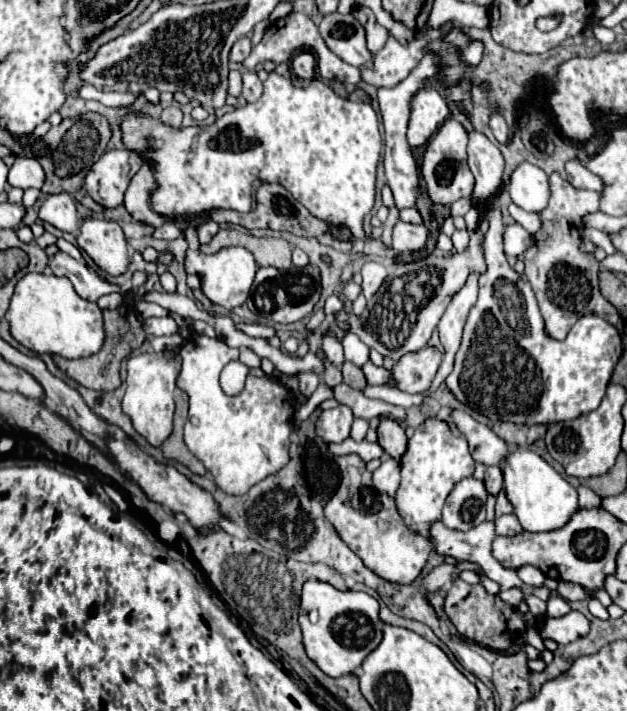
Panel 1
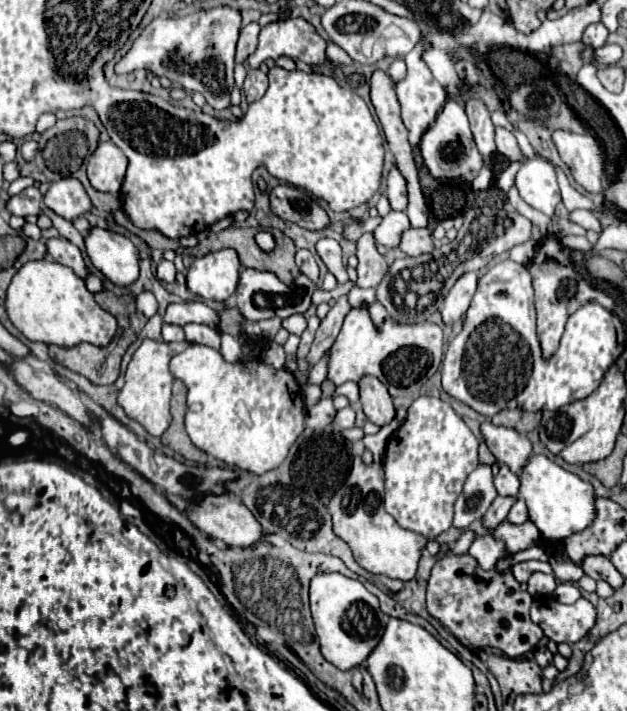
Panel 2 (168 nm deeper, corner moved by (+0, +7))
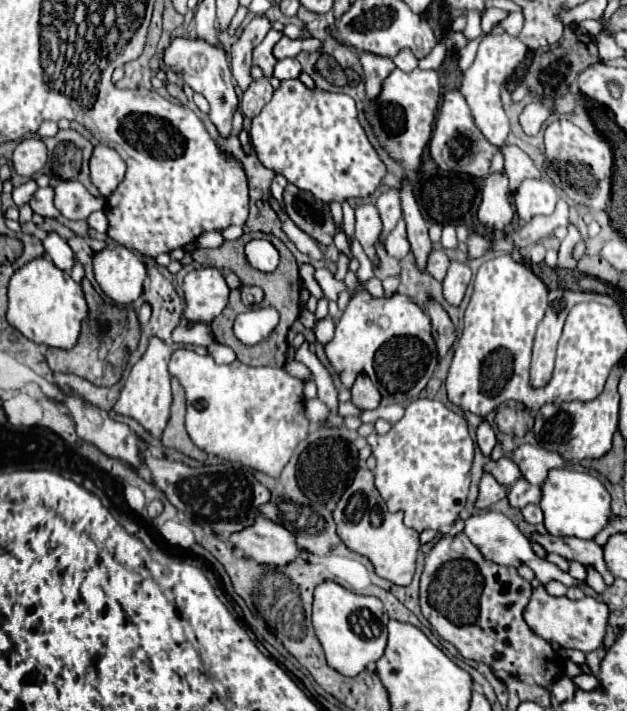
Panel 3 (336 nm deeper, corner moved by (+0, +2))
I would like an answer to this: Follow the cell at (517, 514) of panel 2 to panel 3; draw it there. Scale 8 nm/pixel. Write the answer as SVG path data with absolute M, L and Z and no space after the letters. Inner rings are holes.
M528 504L526 508L522 508L522 516L528 524L542 524L542 520L544 520L542 510L536 504Z

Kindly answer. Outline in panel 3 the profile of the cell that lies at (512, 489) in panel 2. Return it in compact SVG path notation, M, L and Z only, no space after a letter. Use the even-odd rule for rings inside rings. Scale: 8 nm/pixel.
M500 458L498 462L488 462L486 464L486 468L484 468L486 472L490 472L502 486L512 486L522 474L520 474L520 468L512 462L512 460L508 460L508 458Z

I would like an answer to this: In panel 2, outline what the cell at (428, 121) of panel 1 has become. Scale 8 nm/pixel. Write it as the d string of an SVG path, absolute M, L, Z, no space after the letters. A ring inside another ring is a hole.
M414 49L410 51L408 55L408 73L402 81L396 83L396 95L398 95L398 101L400 101L400 107L402 107L402 119L404 119L404 125L410 133L410 145L418 145L424 131L428 129L428 125L436 119L438 111L444 107L448 95L444 91L444 87L434 79L432 71L428 69L428 65L420 59L420 49Z

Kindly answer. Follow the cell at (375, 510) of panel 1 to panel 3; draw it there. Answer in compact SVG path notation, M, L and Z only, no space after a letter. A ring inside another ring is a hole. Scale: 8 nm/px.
M368 468L356 472L354 482L346 488L332 514L334 522L338 524L338 536L342 542L350 550L366 556L380 578L386 578L398 586L408 586L412 582L416 570L416 554L420 550L418 532L404 526L402 514L390 514L386 510L384 500L374 486L374 474Z

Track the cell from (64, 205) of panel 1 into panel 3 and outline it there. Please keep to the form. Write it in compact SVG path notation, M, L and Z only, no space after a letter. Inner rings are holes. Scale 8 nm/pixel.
M62 180L54 188L54 206L64 218L86 220L92 212L104 208L104 200L94 198L78 180Z

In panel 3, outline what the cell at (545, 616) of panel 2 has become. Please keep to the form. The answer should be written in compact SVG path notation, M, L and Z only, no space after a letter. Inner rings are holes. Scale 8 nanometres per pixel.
M538 586L524 608L524 620L528 626L542 636L544 640L558 644L562 648L576 648L582 652L592 652L602 644L606 624L608 624L608 606L594 598L582 598L582 600L568 600L566 596L554 598L546 594L544 586Z

